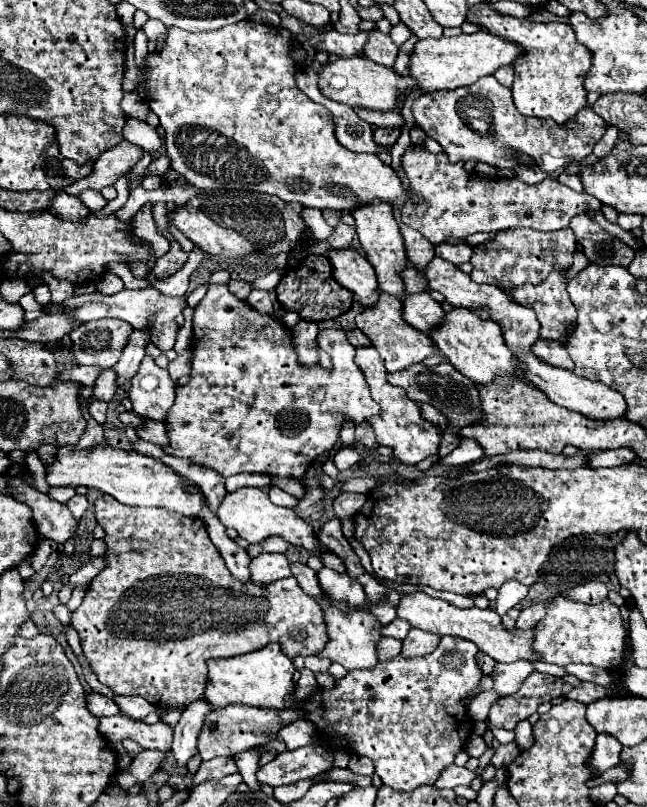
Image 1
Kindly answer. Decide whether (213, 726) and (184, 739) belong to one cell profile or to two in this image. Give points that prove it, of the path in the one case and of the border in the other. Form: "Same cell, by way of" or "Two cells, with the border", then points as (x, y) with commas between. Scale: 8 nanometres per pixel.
Two cells, with the border (199, 754), (197, 748), (198, 735), (200, 734), (202, 727), (204, 726), (206, 715), (208, 715), (208, 713), (211, 713), (213, 709)

